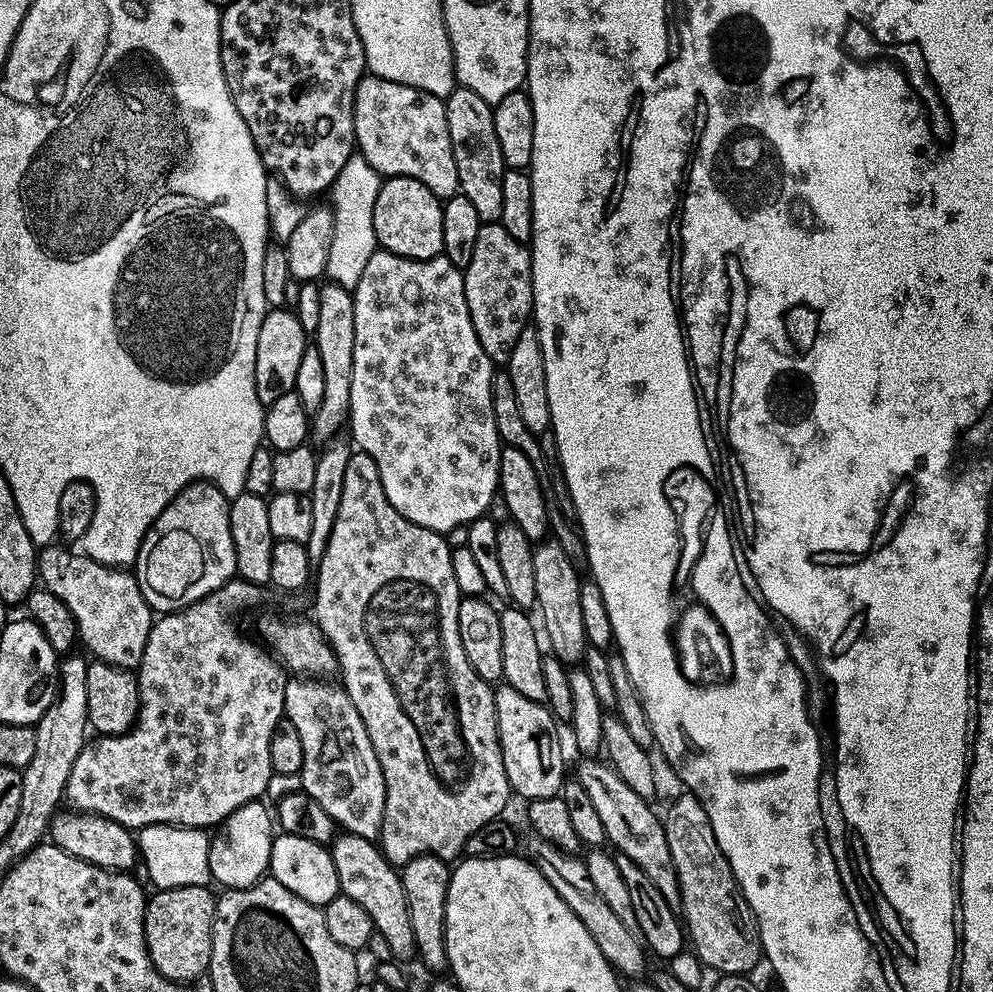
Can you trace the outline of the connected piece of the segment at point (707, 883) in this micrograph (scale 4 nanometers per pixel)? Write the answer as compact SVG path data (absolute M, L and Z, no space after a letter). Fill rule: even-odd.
M684 790L665 808L668 809L662 812L662 819L666 846L670 846L670 858L674 858L682 920L696 957L705 969L712 971L713 968L716 974L751 973L751 968L762 960L760 928L734 878L734 870L730 870L726 854L722 854L722 846L718 846L718 838L714 838L714 826L702 802Z

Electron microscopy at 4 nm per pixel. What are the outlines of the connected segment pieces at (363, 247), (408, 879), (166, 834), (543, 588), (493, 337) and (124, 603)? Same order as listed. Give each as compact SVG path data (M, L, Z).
M353 154L330 189L330 209L333 214L333 234L329 242L328 261L325 266L327 279L331 283L349 290L358 286L366 262L378 251L374 234L374 202L378 198L382 178L366 162L364 156Z
M419 856L399 869L406 906L410 910L410 924L414 926L416 956L432 972L448 968L446 954L446 902L448 884L452 880L449 865L436 856Z
M151 824L138 832L138 856L157 889L207 885L212 880L208 865L210 836L202 828L181 828L175 824Z
M554 538L537 543L532 553L534 554L535 607L540 608L539 623L542 625L547 647L548 644L552 647L549 648L551 655L556 656L563 665L579 665L583 661L588 644L586 626L582 626L582 602L578 599L582 576L576 573L579 572L577 565L572 564L570 558L566 558L566 550L562 550L562 546L558 546Z
M481 223L478 238L474 238L474 258L470 266L463 269L466 306L470 310L470 322L474 322L474 334L482 342L482 350L491 358L493 365L507 365L510 354L514 354L522 330L529 327L532 315L532 253L528 244L520 244L500 223Z
M44 546L38 552L38 576L43 587L54 593L72 612L76 622L79 643L85 644L93 652L97 661L114 668L139 669L142 654L146 650L148 635L154 623L152 607L142 598L140 583L131 571L120 566L109 566L92 560L86 554L75 556L64 548Z

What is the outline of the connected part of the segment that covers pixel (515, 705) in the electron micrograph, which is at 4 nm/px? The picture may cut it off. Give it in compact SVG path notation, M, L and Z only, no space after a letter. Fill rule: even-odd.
M501 683L495 689L496 694L496 729L500 735L500 749L502 750L502 762L506 766L506 778L509 789L525 801L538 798L550 798L557 795L563 789L566 779L564 773L564 756L560 753L560 736L556 733L558 721L547 707L538 702L530 702L530 698L518 694L506 683Z

